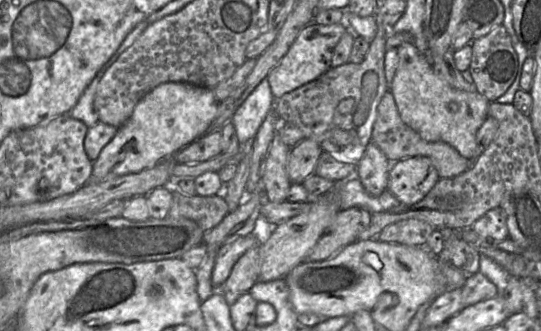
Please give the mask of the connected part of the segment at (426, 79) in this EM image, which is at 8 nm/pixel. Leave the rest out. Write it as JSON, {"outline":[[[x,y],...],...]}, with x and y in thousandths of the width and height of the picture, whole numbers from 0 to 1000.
{"outline":[[[763,130],[736,145],[738,193],[719,275],[728,293],[741,360],[793,429],[823,429],[872,492],[884,477],[880,405],[902,353],[906,308],[882,275],[861,278],[817,239],[793,178]]]}

